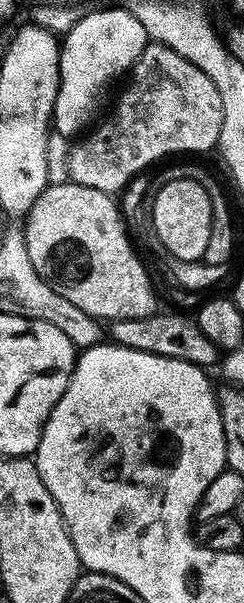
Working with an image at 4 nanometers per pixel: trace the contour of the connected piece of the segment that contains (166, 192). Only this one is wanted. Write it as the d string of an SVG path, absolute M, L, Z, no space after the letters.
M173 177L165 186L152 194L153 232L156 233L161 246L171 255L183 259L186 263L197 263L207 251L207 239L211 235L211 199L199 183L189 177Z

